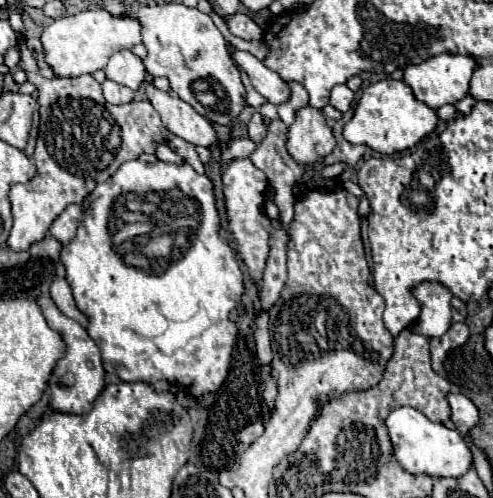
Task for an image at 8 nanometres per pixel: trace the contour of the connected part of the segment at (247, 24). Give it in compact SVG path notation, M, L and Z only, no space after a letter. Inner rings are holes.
M233 13L231 17L227 17L227 27L233 35L237 37L243 37L247 41L251 39L261 39L263 37L263 31L255 25L255 21L245 15L245 13Z

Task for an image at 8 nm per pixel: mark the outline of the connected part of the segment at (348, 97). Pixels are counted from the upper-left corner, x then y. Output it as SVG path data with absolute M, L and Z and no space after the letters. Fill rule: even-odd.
M337 85L333 87L331 91L331 105L339 111L349 111L351 109L351 103L355 101L355 93L347 87L347 85Z

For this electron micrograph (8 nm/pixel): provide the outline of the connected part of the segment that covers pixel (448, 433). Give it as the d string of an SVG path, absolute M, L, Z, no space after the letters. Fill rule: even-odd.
M399 407L387 417L387 429L393 441L395 457L399 465L409 473L425 473L431 477L459 479L473 467L473 455L465 439L443 423L433 423L413 407Z

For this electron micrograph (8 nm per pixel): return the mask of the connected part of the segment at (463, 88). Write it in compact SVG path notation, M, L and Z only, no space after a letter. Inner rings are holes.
M443 53L439 57L429 57L427 61L423 61L419 65L409 65L405 69L403 81L413 89L415 97L419 101L427 103L433 109L439 109L447 103L461 101L469 93L469 81L471 81L471 75L473 75L475 67L477 67L477 59L471 57L471 55Z

